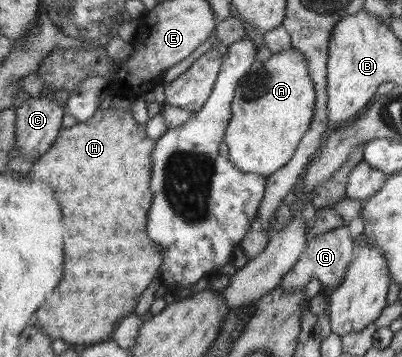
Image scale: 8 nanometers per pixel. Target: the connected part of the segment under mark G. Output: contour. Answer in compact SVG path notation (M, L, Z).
M341 225L327 231L326 233L314 236L307 240L302 255L298 258L296 265L286 272L286 275L279 285L285 292L302 290L311 279L317 279L325 288L341 283L348 263L354 258L354 240L350 236L348 225Z

